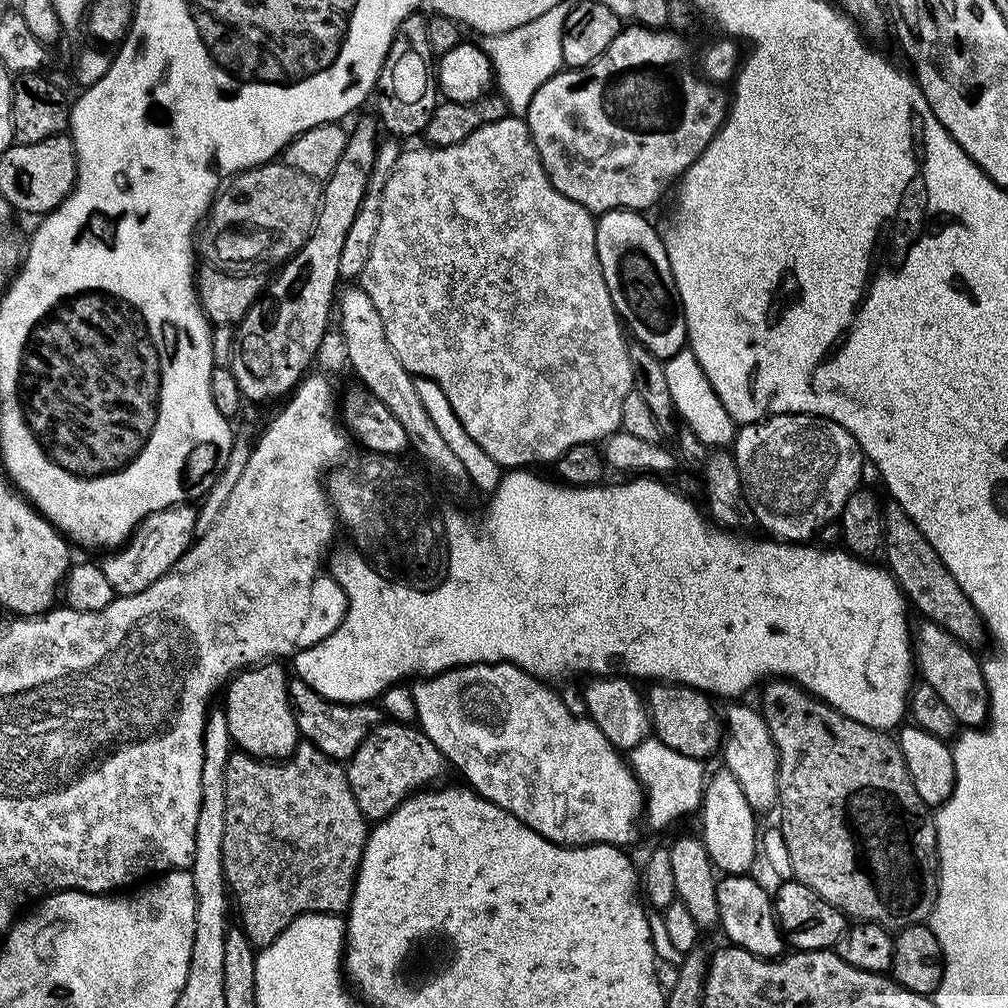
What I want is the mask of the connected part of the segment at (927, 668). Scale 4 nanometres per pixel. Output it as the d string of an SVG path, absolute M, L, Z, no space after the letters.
M931 622L921 625L914 632L914 664L919 679L934 688L938 698L955 714L961 725L979 725L988 715L988 687L984 681L981 661L976 661L976 656L972 653L975 651L969 645L956 640L954 634L950 634L942 626Z

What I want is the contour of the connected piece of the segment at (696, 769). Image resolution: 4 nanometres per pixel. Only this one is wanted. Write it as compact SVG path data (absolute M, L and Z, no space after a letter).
M649 736L628 752L628 761L636 779L644 785L644 814L654 825L670 826L701 809L706 773L697 757L680 754L655 736Z

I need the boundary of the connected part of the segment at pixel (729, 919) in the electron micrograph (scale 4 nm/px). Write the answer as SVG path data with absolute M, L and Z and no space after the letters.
M724 874L716 881L718 894L719 931L728 935L727 943L737 948L745 948L750 954L764 960L779 957L786 948L786 937L776 920L773 897L752 877L752 874Z

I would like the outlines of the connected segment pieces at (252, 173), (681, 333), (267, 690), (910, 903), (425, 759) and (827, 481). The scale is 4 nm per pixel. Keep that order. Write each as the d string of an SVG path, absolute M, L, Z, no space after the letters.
M269 162L237 172L221 187L203 221L203 255L205 252L212 259L209 261L220 266L252 264L255 260L287 261L312 233L321 191L317 180L283 162Z
M616 208L613 212L605 212L596 220L596 249L598 250L598 262L602 266L602 278L606 278L606 290L610 290L610 298L614 302L617 314L620 315L623 327L630 333L631 339L637 344L646 346L646 350L650 350L654 355L660 357L661 360L667 362L672 359L674 354L685 351L688 342L688 327L686 326L686 318L684 317L684 307L680 301L678 294L678 286L674 282L674 274L670 270L670 258L664 249L664 242L661 233L656 232L656 228L647 220L647 215L641 214L636 210L625 210Z
M265 662L243 672L236 673L223 689L224 705L222 711L228 723L228 732L232 736L232 743L241 753L255 758L261 762L279 762L288 759L296 750L296 745L301 743L302 737L298 726L294 722L292 704L288 701L289 673L284 673L280 662Z
M772 678L763 685L764 693L760 696L758 711L763 716L766 726L776 743L776 752L780 756L780 769L778 770L778 809L780 808L780 821L778 827L785 839L789 850L789 866L791 875L800 880L814 894L826 898L830 906L839 908L845 916L856 922L880 924L889 930L899 930L907 924L918 924L927 921L932 915L932 907L936 901L936 878L938 875L938 861L936 858L936 821L928 805L918 798L918 790L914 790L914 782L910 782L908 767L900 753L900 745L892 740L887 731L878 728L867 728L857 720L850 720L837 712L835 708L817 700L815 696L804 691L799 684L783 678Z
M381 722L368 733L358 750L354 750L346 762L346 771L354 802L358 802L365 820L379 822L386 819L403 800L431 785L431 780L445 764L440 751L419 727L408 722Z
M787 412L781 416L770 416L759 420L756 424L743 425L734 437L734 455L736 457L740 481L744 487L744 497L752 511L752 520L755 523L760 523L768 531L765 533L769 537L781 542L811 541L817 535L817 532L820 531L820 528L833 523L839 517L840 511L846 506L846 498L850 498L850 494L861 487L860 471L866 468L866 457L860 451L854 434L850 434L850 430L846 430L846 426L838 426L838 422L827 420L825 416L808 416L804 412Z

